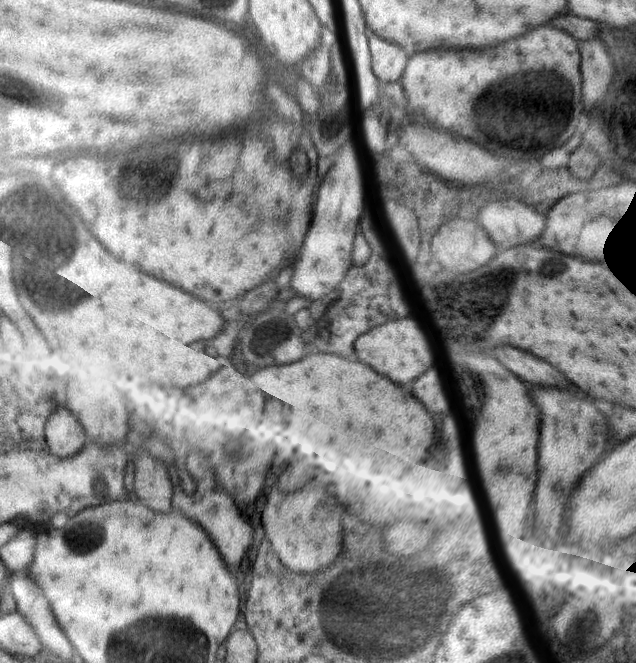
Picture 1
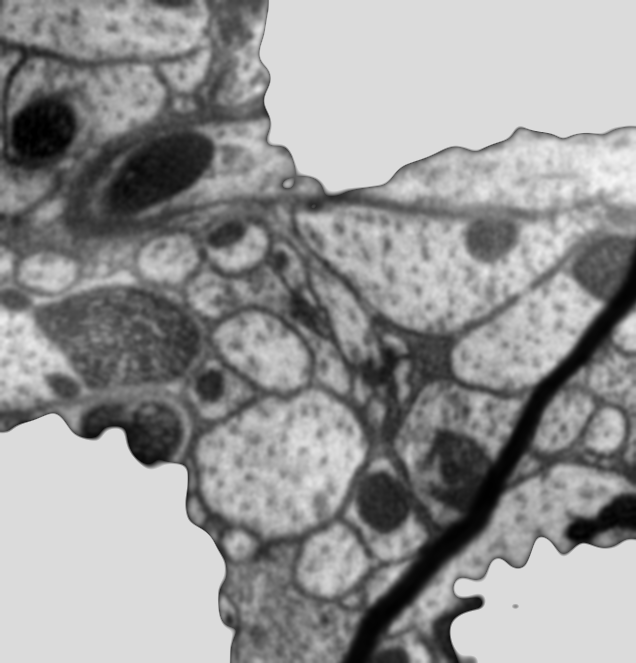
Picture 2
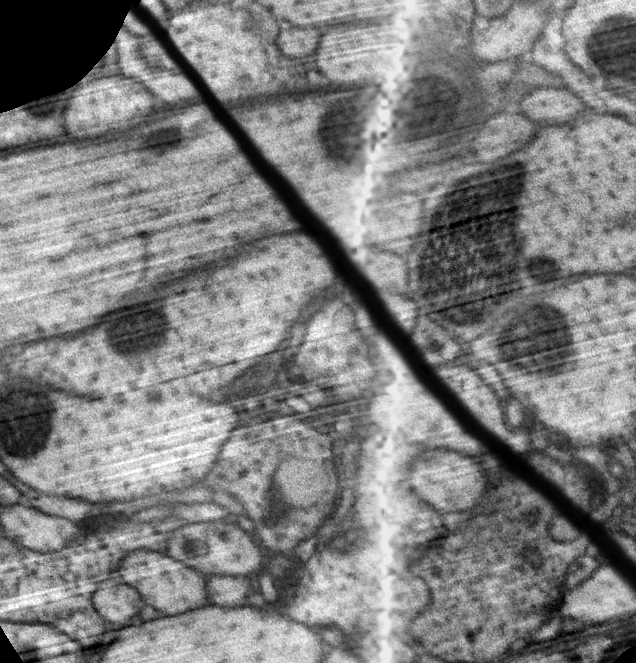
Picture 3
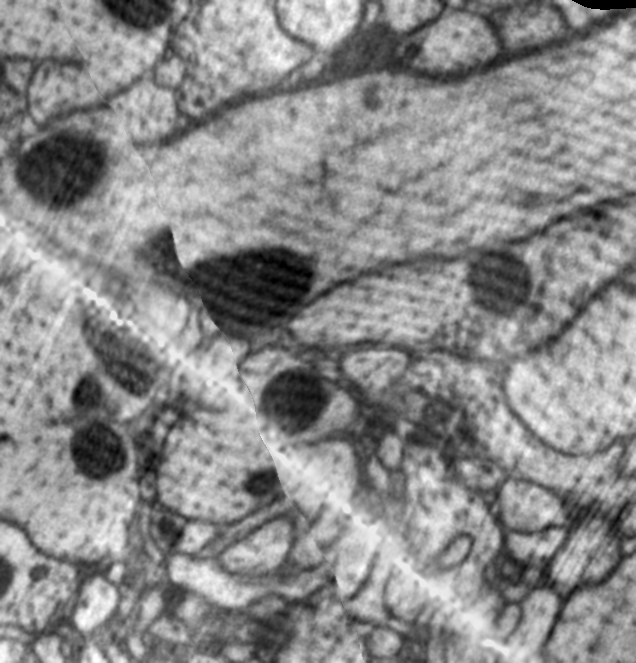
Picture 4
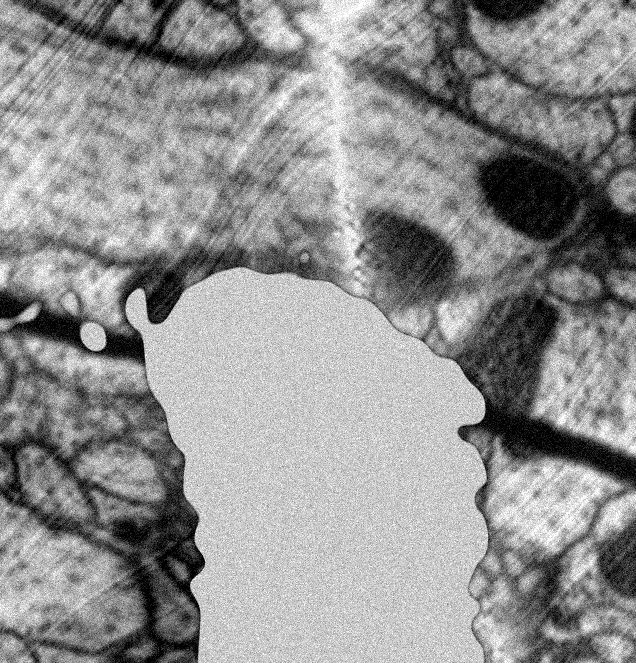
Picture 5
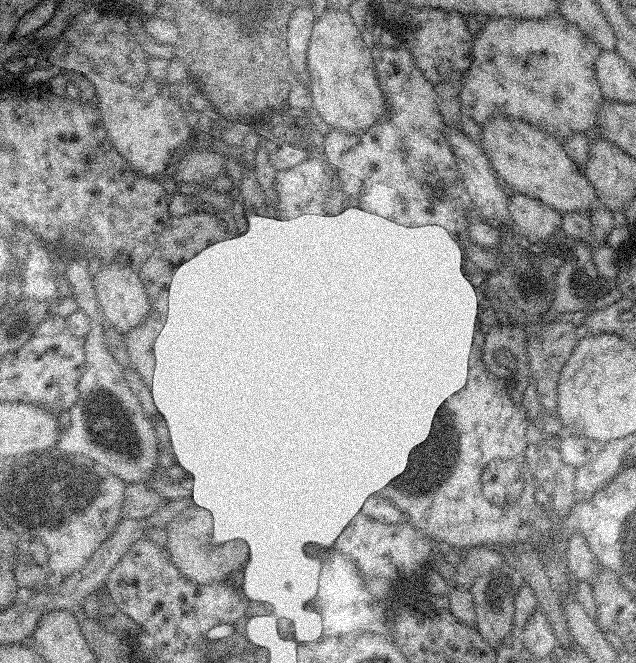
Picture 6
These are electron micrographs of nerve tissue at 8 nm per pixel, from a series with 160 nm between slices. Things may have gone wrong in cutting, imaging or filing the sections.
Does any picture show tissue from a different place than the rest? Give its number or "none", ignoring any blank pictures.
6

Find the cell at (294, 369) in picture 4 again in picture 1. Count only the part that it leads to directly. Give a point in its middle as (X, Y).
(405, 348)

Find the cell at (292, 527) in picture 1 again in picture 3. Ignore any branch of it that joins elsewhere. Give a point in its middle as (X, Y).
(455, 483)

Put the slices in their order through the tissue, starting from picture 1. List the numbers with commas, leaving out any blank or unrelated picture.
1, 2, 3, 5, 4

